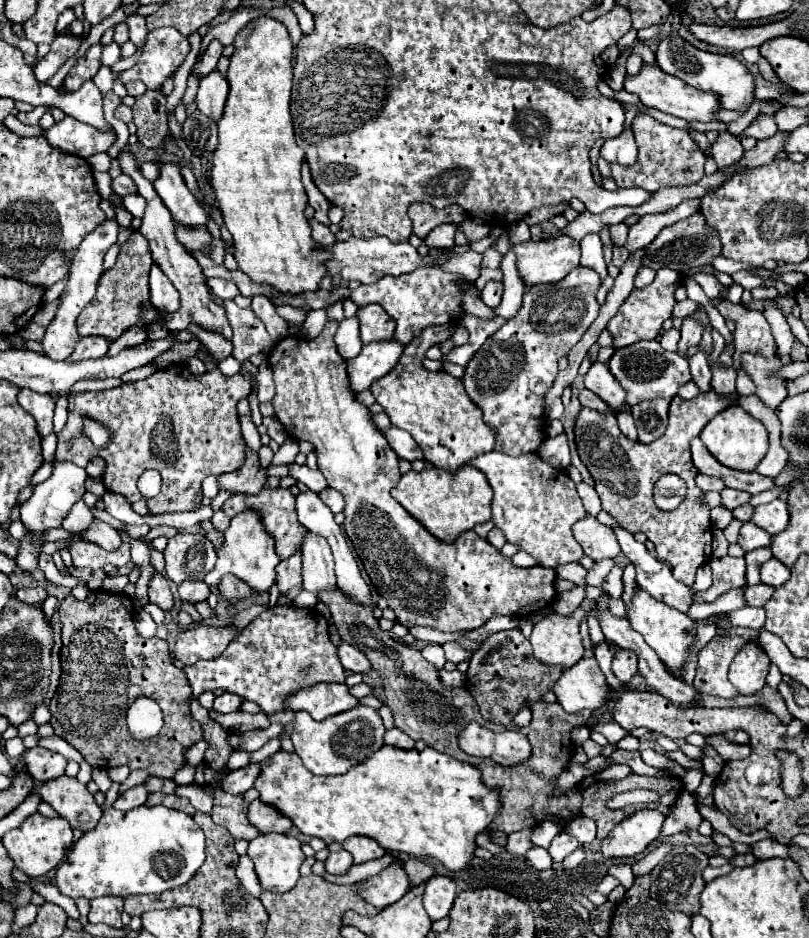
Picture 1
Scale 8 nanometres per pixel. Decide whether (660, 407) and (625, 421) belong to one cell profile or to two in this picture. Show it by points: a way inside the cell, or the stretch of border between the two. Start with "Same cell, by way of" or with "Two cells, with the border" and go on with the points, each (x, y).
Two cells, with the border (631, 413), (631, 416), (633, 416), (634, 418), (635, 426), (638, 430), (638, 441)

